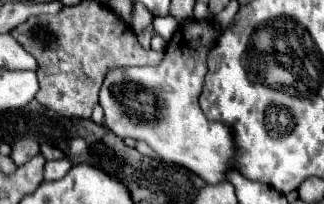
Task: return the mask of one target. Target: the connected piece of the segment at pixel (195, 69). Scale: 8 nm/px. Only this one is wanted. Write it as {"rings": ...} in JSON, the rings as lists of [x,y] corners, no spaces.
{"rings":[[[188,20],[180,24],[174,38],[168,44],[166,58],[158,66],[146,66],[140,68],[140,80],[134,84],[132,78],[126,74],[126,70],[120,72],[120,76],[106,76],[102,90],[100,90],[100,106],[104,108],[104,124],[108,130],[112,130],[118,138],[134,138],[144,140],[164,162],[180,164],[200,178],[204,178],[208,184],[218,184],[224,180],[224,172],[234,168],[234,144],[232,144],[232,132],[228,126],[222,126],[218,122],[208,122],[206,116],[200,110],[198,98],[202,94],[202,84],[206,76],[206,54],[216,44],[218,32],[214,30],[212,22],[198,22]]]}

